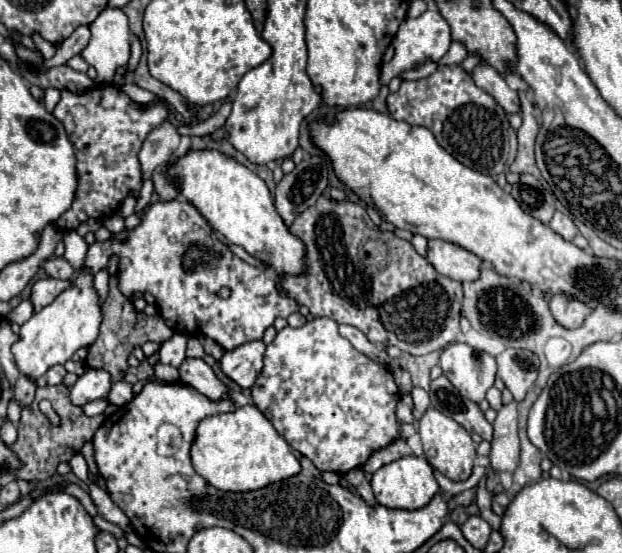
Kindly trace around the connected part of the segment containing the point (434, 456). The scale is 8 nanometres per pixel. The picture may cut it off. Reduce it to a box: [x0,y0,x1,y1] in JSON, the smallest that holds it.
[419,408,475,480]

